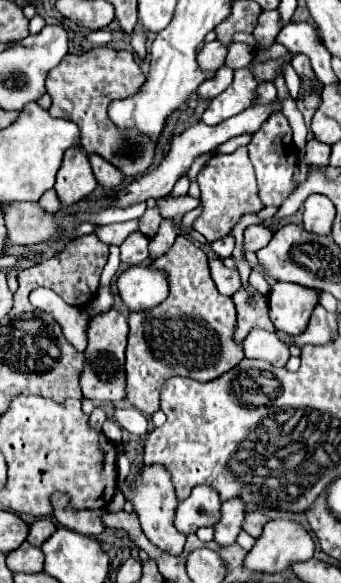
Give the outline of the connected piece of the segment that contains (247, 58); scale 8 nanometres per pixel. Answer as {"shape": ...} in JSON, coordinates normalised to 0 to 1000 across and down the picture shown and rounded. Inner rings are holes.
{"shape":[[[683,74],[669,81],[660,113],[689,120],[724,113],[745,99],[742,84],[716,74]]]}

